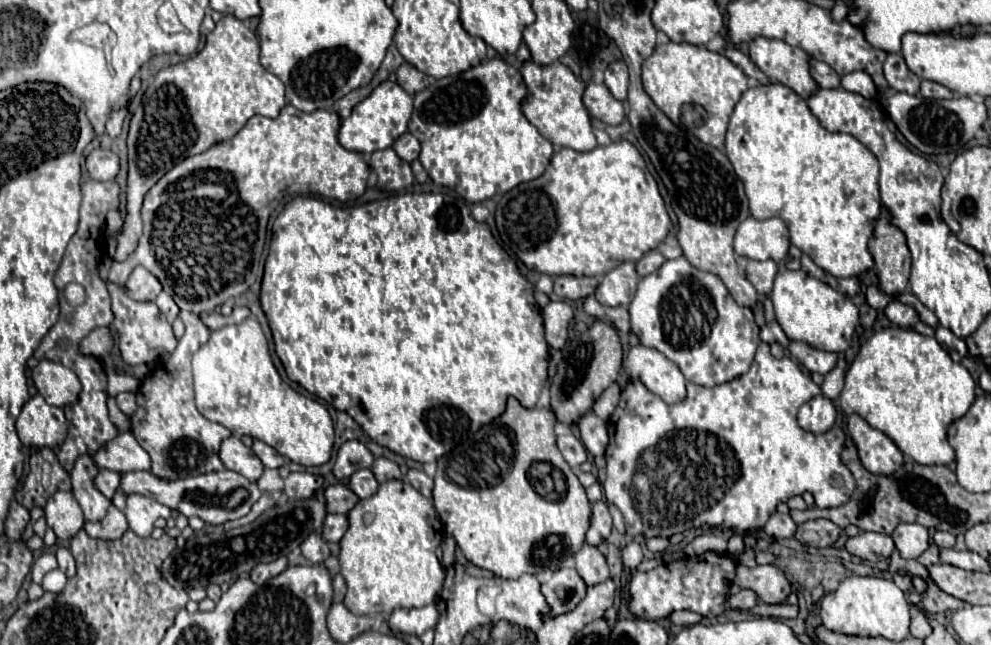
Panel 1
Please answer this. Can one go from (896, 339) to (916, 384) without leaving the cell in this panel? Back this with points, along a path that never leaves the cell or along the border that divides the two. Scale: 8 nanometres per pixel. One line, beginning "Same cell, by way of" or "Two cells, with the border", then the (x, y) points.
Same cell, by way of (900, 363)

